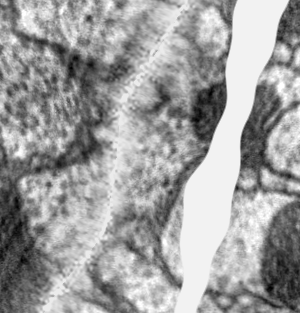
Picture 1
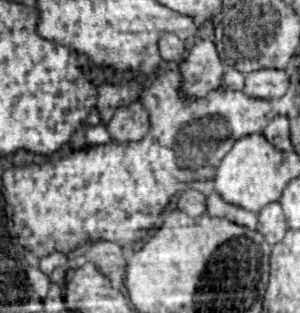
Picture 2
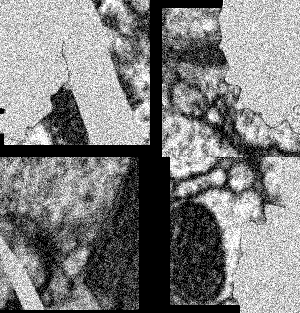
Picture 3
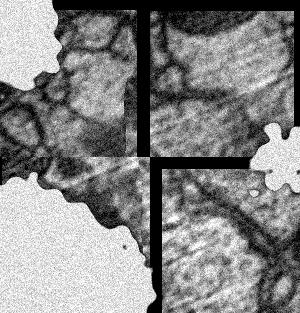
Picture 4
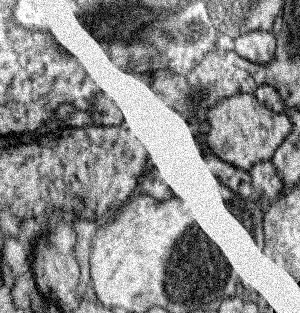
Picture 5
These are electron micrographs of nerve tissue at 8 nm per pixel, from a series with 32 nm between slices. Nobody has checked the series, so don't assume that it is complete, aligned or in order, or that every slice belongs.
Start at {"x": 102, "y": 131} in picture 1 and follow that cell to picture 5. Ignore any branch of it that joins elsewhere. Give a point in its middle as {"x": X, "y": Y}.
{"x": 82, "y": 119}

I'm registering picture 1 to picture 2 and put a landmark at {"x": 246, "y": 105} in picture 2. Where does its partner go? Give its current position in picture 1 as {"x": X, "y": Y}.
{"x": 292, "y": 76}

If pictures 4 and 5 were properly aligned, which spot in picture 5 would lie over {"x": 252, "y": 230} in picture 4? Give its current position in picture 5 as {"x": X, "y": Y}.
{"x": 9, "y": 141}

